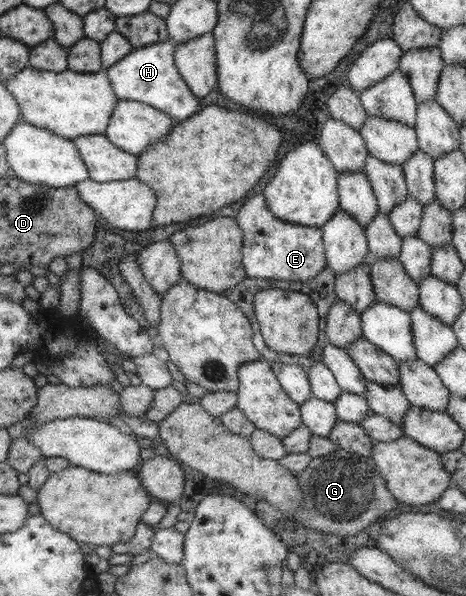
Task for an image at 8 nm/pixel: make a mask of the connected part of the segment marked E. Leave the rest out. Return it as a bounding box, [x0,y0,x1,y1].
[237,193,327,282]

